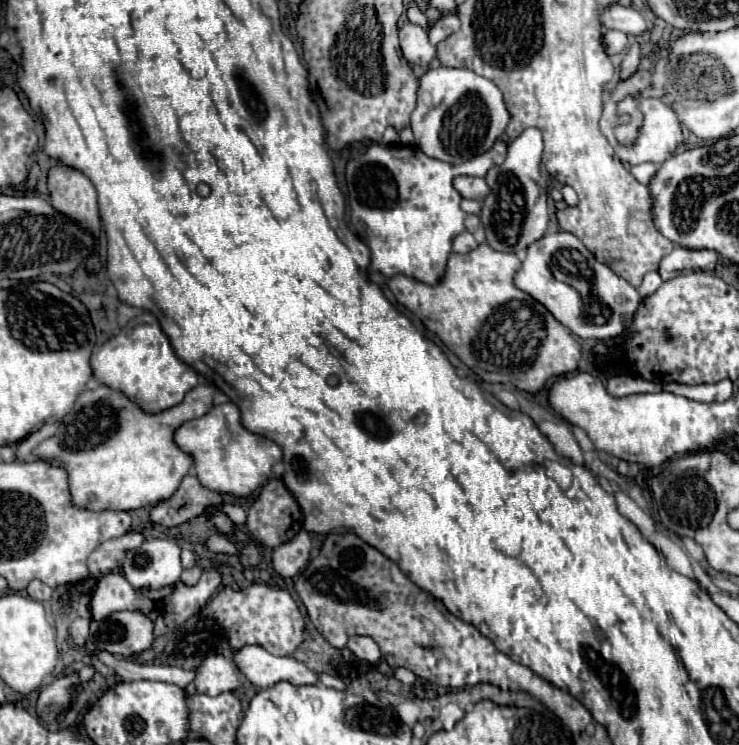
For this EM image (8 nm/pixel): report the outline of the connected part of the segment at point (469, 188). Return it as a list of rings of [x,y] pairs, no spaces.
[[[455,177],[453,187],[465,197],[465,199],[475,199],[475,201],[483,201],[491,189],[485,183],[485,179],[481,177]]]

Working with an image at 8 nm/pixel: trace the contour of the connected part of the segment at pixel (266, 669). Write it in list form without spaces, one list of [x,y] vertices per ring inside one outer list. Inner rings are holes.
[[[247,645],[235,653],[241,673],[261,689],[267,689],[279,681],[289,681],[291,685],[317,685],[317,673],[307,669],[305,663],[295,657],[277,657],[267,653],[263,647]]]

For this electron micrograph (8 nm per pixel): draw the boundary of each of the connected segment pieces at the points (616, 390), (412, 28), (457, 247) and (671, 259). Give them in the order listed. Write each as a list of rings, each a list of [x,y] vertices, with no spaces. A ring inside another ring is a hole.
[[[613,375],[607,381],[607,391],[613,397],[625,397],[633,393],[657,393],[661,391],[661,385],[653,381],[643,381],[641,377],[633,377],[633,375]]]
[[[409,21],[399,29],[399,41],[409,65],[429,65],[437,55],[437,49],[427,39],[427,29]]]
[[[465,231],[465,233],[461,233],[461,235],[457,235],[455,239],[453,239],[453,251],[455,253],[469,253],[471,249],[475,249],[479,243],[475,241],[475,237],[473,237],[473,233],[469,233],[469,231]]]
[[[675,247],[669,255],[665,255],[659,263],[659,275],[663,281],[679,277],[679,275],[689,275],[697,271],[713,271],[715,265],[719,263],[717,253],[709,249],[701,251],[691,251],[683,247]]]

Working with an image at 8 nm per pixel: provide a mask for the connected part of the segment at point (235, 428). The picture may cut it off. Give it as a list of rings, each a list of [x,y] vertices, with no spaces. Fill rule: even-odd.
[[[235,403],[215,405],[207,415],[183,423],[175,431],[175,443],[193,455],[195,471],[203,487],[235,497],[247,497],[265,485],[273,475],[273,465],[283,459],[283,449],[275,441],[243,427],[241,411]]]

